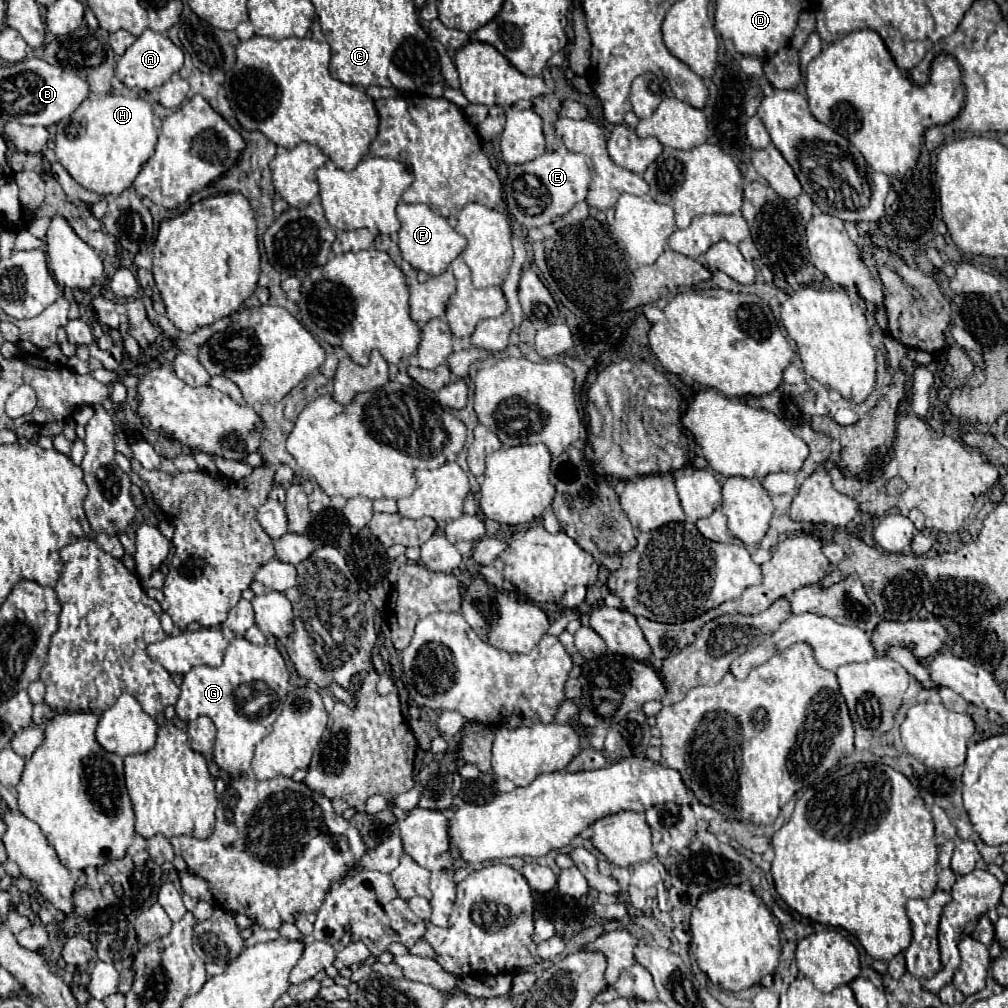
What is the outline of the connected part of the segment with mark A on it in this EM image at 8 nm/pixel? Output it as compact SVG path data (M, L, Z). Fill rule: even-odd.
M145 30L133 46L129 46L125 50L125 54L119 58L117 62L117 72L115 76L131 90L155 90L159 86L163 86L173 72L179 72L184 64L184 53L165 36L153 30Z

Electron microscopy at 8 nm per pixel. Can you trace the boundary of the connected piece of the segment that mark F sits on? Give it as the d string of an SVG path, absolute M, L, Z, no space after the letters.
M399 202L397 206L397 218L401 222L399 230L399 248L403 258L415 268L423 270L429 276L439 276L443 274L449 264L465 250L467 240L447 222L447 218L439 216L425 204L405 204Z

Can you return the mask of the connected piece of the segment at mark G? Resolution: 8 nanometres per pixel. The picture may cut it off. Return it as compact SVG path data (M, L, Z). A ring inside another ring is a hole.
M237 636L229 642L219 668L195 666L183 676L175 710L185 722L197 716L209 716L217 728L213 746L217 766L231 776L241 776L249 772L257 742L273 730L287 692L289 672L279 650L269 644L255 646L243 636Z

